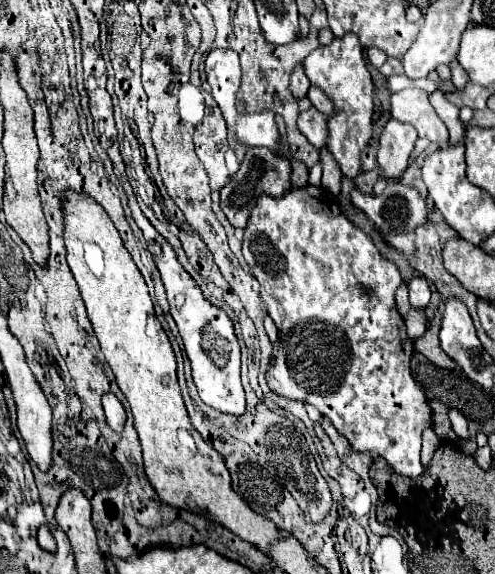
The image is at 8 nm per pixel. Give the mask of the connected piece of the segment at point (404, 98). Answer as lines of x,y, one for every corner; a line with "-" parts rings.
403,89
391,97
391,117
409,123
417,129
419,137
425,137
439,147
447,147
449,133
445,123
435,113
429,93
421,89

